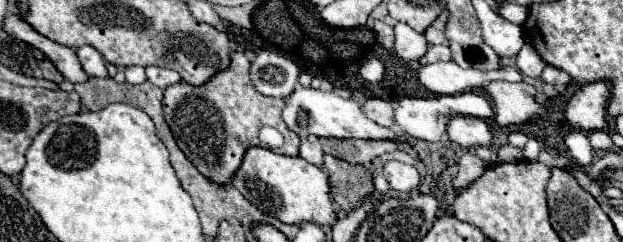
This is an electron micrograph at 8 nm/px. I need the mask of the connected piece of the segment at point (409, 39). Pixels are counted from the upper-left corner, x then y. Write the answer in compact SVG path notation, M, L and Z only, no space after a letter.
M396 23L394 25L394 37L396 37L394 51L404 61L418 61L428 51L426 37L422 33L416 33L406 23Z

